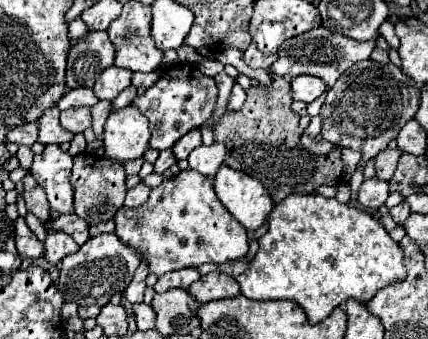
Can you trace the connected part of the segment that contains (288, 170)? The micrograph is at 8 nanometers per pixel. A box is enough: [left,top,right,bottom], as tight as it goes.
[212,72,342,202]

